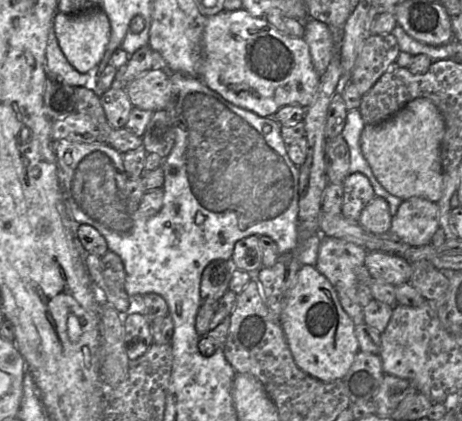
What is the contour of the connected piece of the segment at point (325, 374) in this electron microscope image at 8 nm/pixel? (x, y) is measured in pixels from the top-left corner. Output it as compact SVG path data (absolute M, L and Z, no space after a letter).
M301 265L287 294L280 315L280 325L294 361L302 371L327 383L344 379L359 351L359 343L355 335L356 326L342 308L331 283L315 266Z

